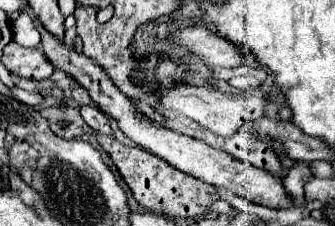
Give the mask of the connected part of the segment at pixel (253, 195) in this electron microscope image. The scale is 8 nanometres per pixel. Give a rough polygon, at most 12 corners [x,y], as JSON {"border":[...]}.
{"border":[[53,37],[47,59],[139,147],[247,201],[287,209],[283,181],[147,119],[103,67]]}

